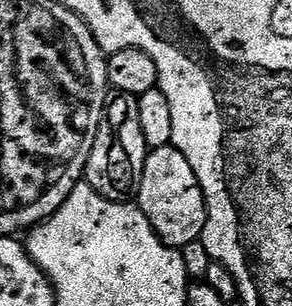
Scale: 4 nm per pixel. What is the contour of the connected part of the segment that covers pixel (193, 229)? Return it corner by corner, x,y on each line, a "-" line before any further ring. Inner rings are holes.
171,144
147,152
144,175
140,179
140,191
136,198
136,204
148,219
148,223
152,223
152,227
158,232
163,243
169,245
171,249
182,251
193,246
190,244
201,238
206,226
206,200
202,194
200,183
196,179
196,171
192,171
192,163
188,163
188,159
184,159
182,152

